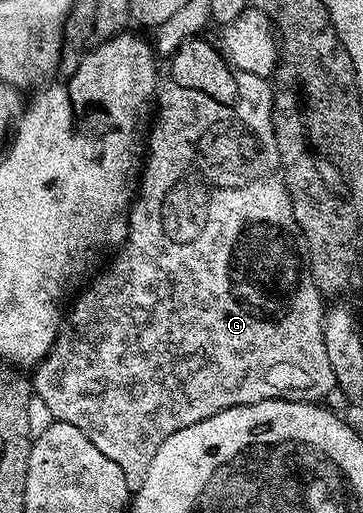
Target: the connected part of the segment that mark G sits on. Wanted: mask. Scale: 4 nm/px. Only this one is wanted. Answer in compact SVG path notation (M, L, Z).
M193 39L186 41L176 52L178 61L174 64L174 75L182 85L190 85L190 87L202 87L208 93L216 95L218 99L232 99L236 101L236 123L170 123L170 115L164 115L164 109L156 109L154 119L154 130L151 131L150 137L148 133L148 152L144 157L144 168L140 173L140 184L136 189L136 196L133 198L132 204L128 210L128 224L126 227L126 242L113 254L112 260L105 266L104 271L99 272L77 294L76 300L69 306L68 316L65 318L64 324L58 334L57 340L54 341L53 348L50 349L49 355L45 357L41 363L33 370L32 389L33 392L40 398L44 399L44 407L48 407L51 418L54 421L63 421L64 423L72 423L72 427L84 431L84 435L88 435L88 439L92 439L92 444L103 455L108 455L108 459L112 459L112 463L116 463L116 467L120 467L120 471L124 471L124 483L128 483L130 490L136 490L144 487L144 475L148 475L148 467L152 467L152 455L156 455L156 451L160 451L160 443L164 443L164 439L168 439L168 435L176 435L176 431L184 431L184 427L192 427L192 423L200 423L204 419L208 419L212 415L216 415L225 409L232 407L240 407L241 405L255 405L261 401L309 401L311 403L321 402L321 397L326 397L330 392L335 392L334 376L332 375L332 363L328 363L328 350L324 347L324 327L322 319L324 316L324 295L316 287L314 275L310 267L310 251L306 247L306 237L302 234L302 228L298 225L292 207L292 199L290 193L286 189L286 179L282 175L283 162L280 160L278 152L278 141L276 131L274 130L274 91L271 82L267 78L260 75L252 75L248 71L240 71L234 77L231 73L226 73L226 83L224 77L220 81L218 71L224 71L220 67L220 59L223 56L217 48L213 49L208 42L203 39Z

